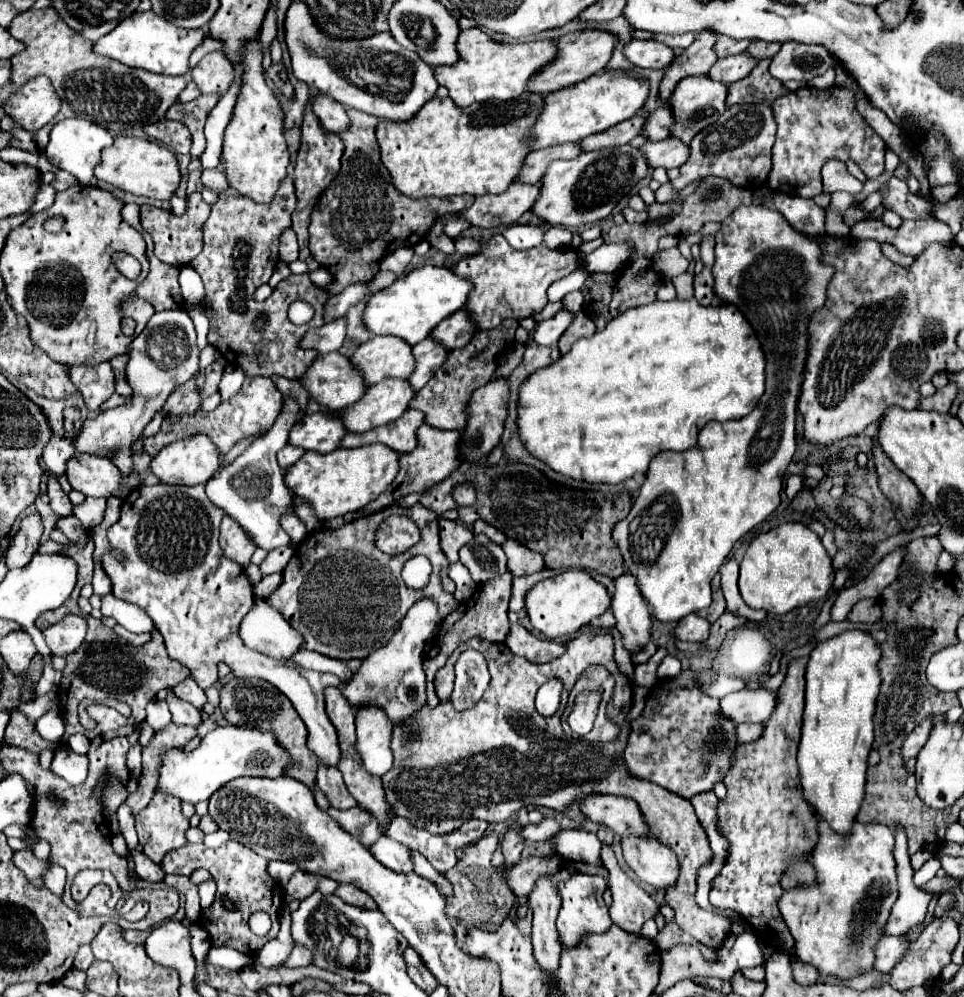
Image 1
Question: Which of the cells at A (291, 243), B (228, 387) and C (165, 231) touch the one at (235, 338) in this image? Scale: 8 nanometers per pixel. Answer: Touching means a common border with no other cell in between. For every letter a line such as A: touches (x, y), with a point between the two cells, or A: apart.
A: touches (279, 241)
B: touches (237, 367)
C: touches (203, 236)

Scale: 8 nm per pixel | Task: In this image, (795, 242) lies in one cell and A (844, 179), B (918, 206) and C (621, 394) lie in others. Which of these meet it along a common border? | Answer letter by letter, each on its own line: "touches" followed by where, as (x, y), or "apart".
A: apart
B: apart
C: touches (752, 405)

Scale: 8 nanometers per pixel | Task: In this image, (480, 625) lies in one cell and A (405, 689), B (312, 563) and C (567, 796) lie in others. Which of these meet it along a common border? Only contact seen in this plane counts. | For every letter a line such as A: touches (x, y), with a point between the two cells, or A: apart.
A: touches (425, 678)
B: touches (452, 611)
C: touches (448, 659)

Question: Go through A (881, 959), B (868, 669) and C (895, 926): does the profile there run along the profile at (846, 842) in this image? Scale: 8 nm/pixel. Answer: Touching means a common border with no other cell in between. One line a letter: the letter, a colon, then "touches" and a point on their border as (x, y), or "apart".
A: touches (878, 941)
B: touches (834, 829)
C: touches (896, 878)

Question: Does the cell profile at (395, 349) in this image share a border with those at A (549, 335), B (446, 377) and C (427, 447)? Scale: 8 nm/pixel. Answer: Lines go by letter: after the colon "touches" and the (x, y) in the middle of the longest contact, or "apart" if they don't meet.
A: apart
B: apart
C: apart

